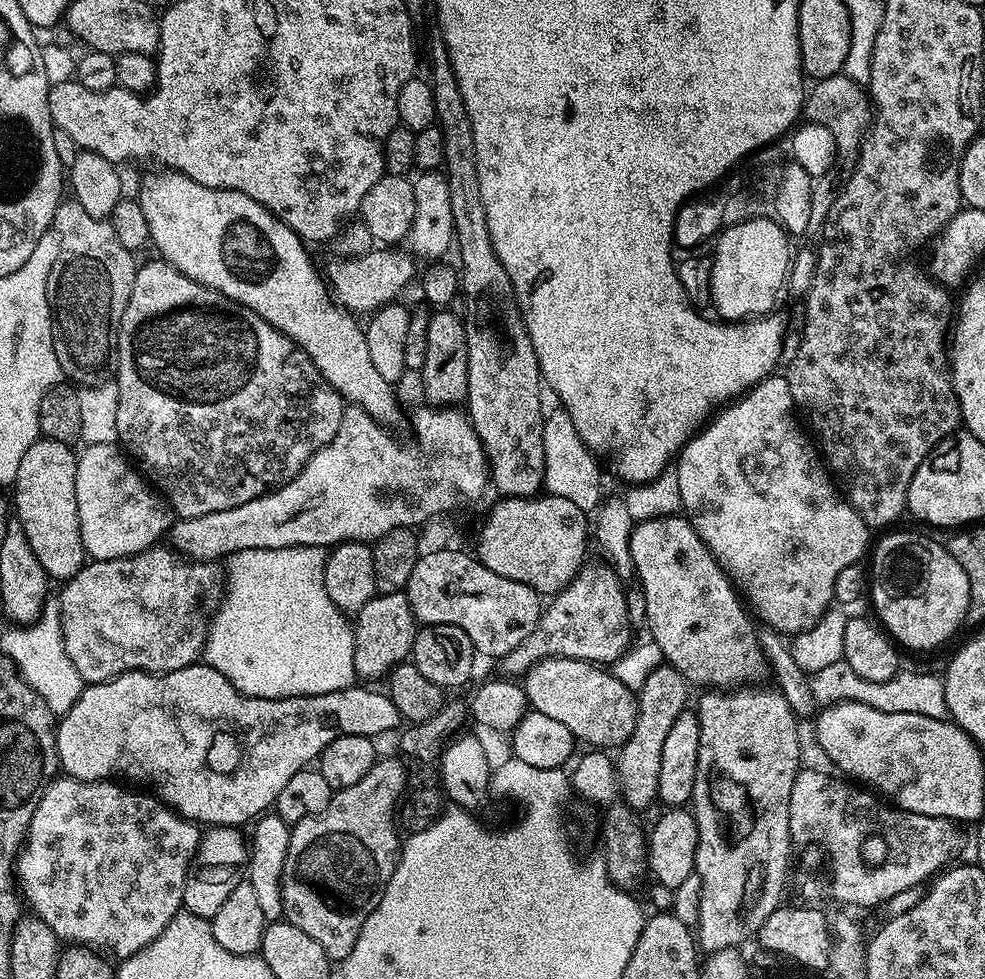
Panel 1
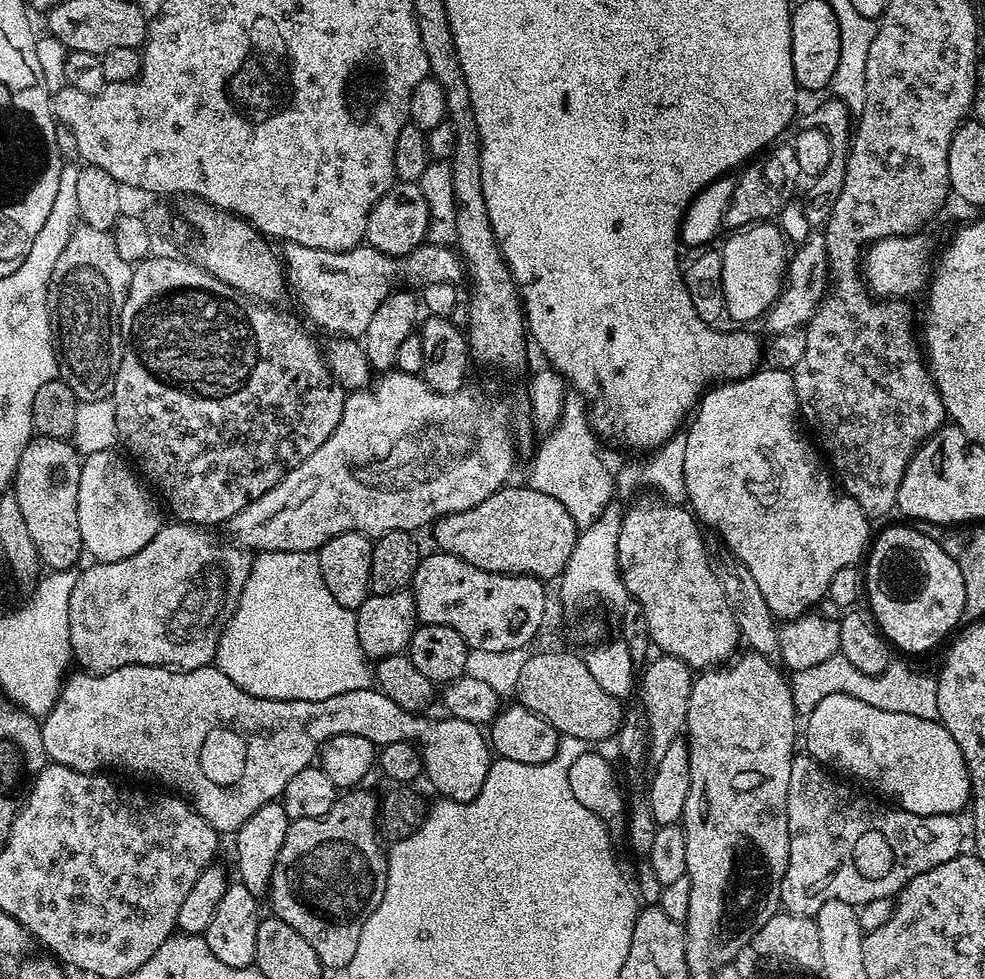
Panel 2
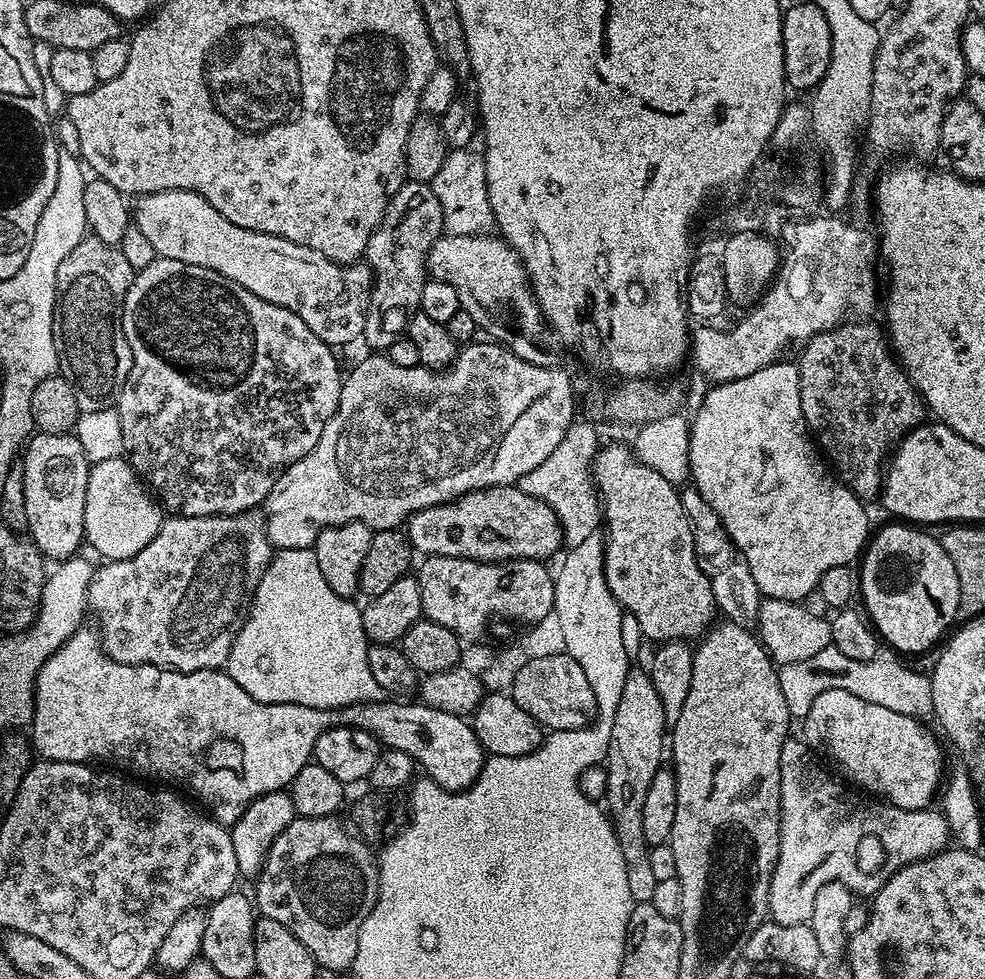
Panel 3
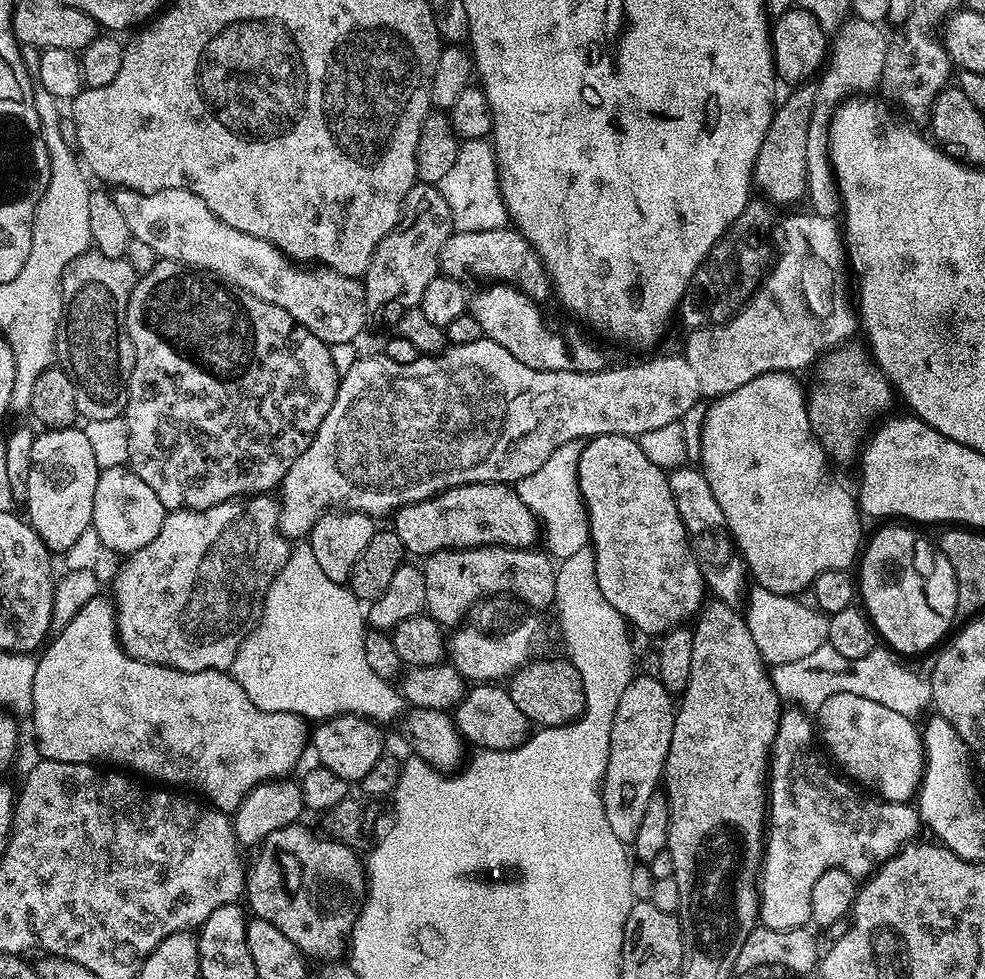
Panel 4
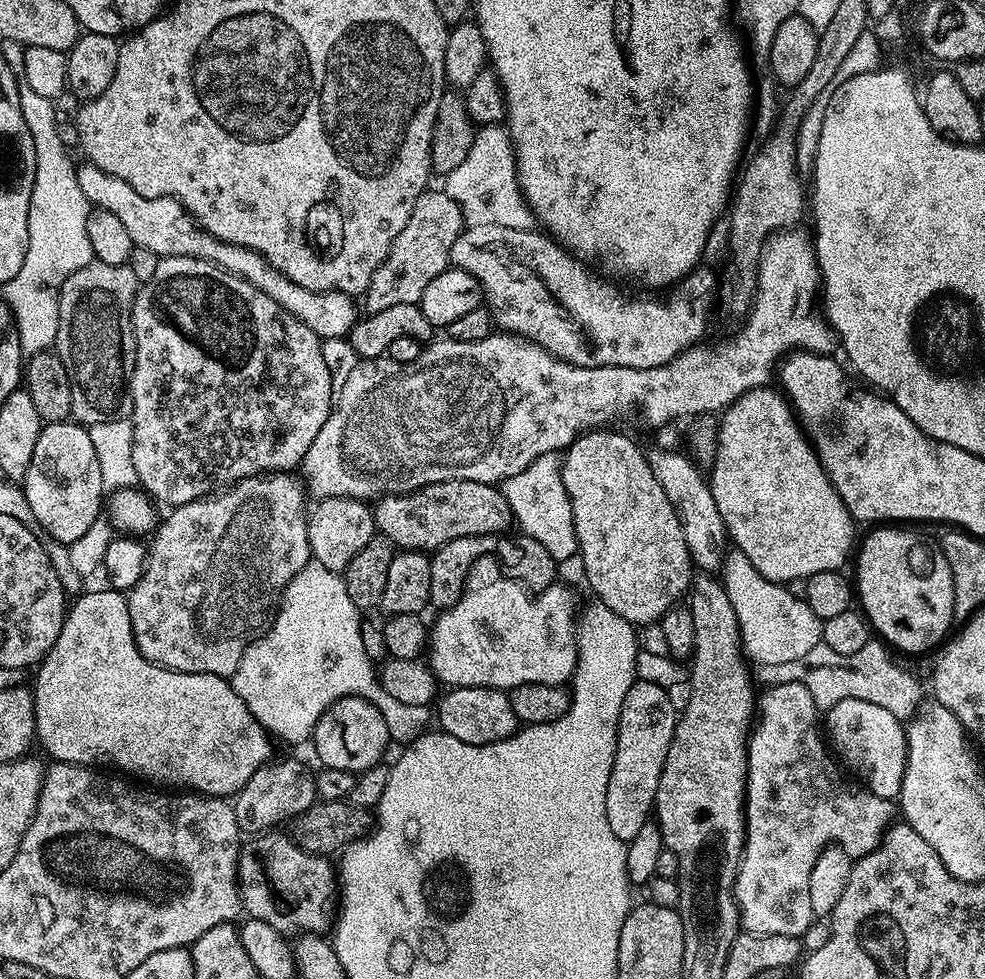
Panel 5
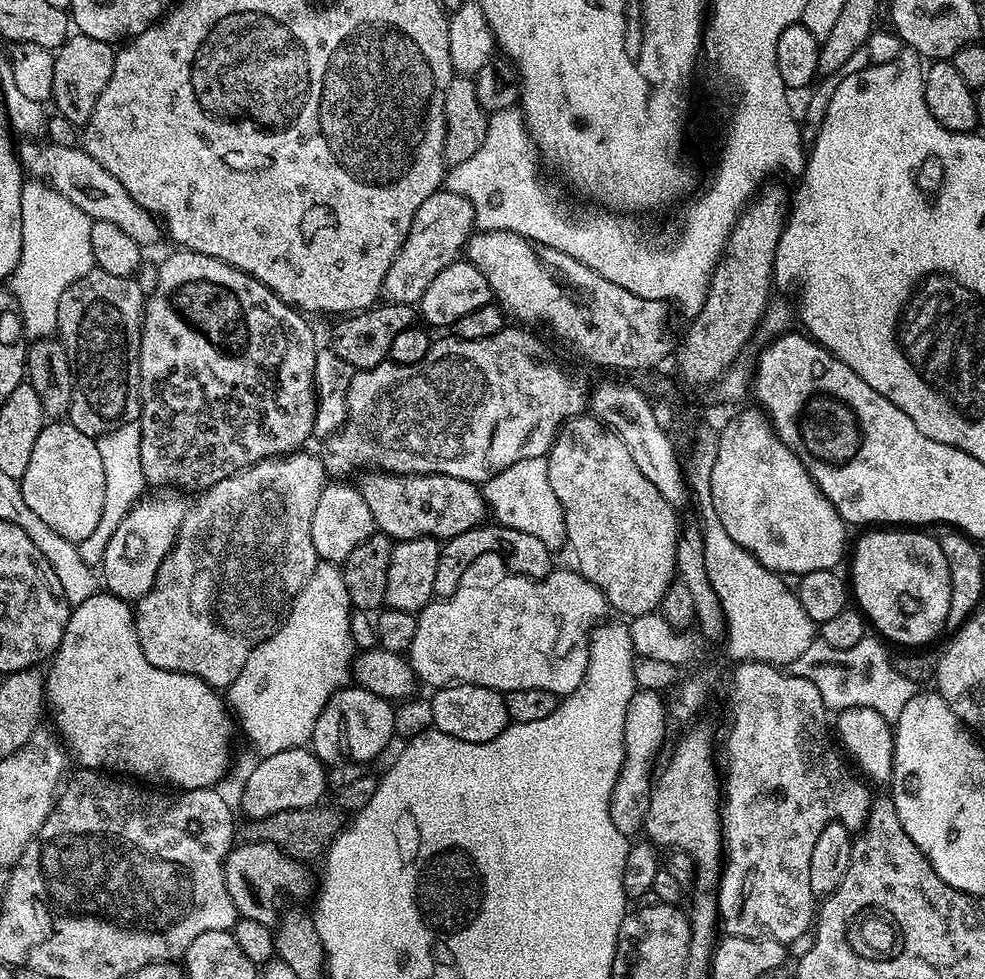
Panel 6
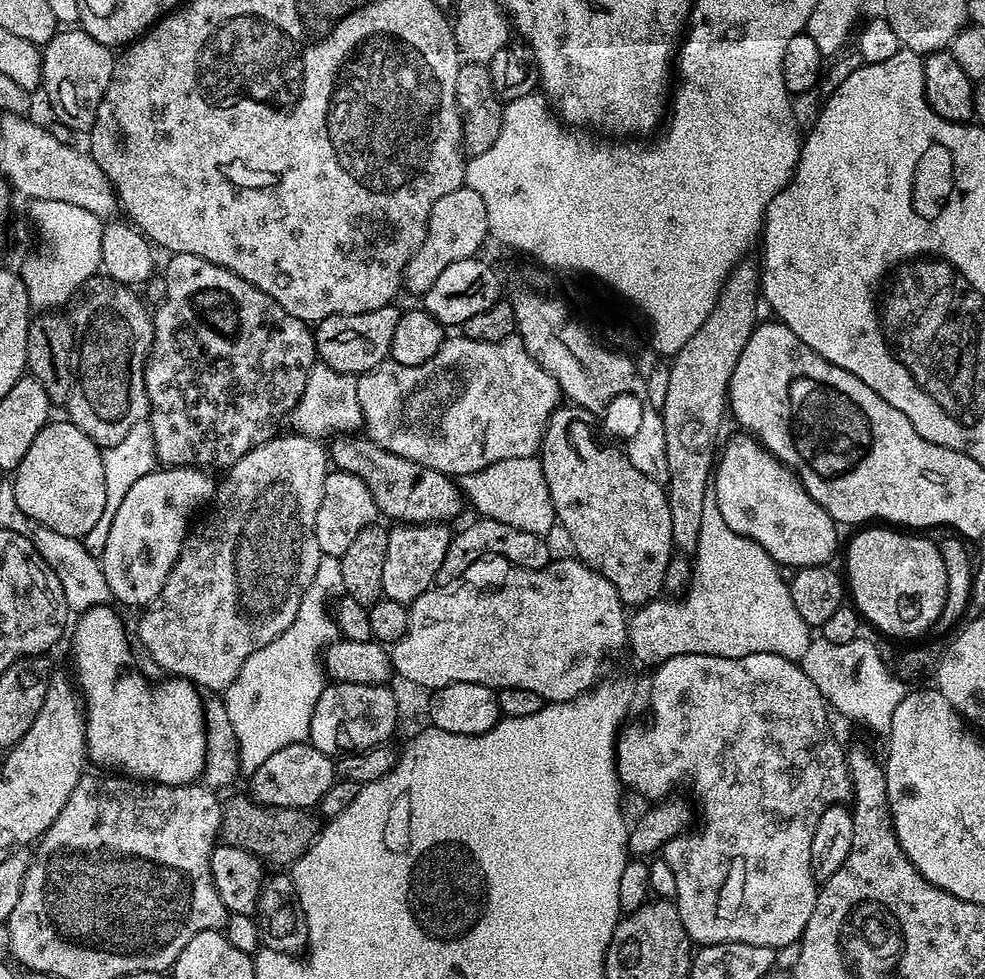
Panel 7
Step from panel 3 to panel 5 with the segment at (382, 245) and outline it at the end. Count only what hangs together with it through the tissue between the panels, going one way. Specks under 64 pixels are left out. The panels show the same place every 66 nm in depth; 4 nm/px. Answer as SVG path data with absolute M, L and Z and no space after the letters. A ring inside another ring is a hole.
M443 190L432 191L424 191L418 202L414 202L414 210L410 210L410 222L406 222L402 234L394 238L390 254L382 266L378 266L362 300L369 313L387 310L390 306L419 304L426 286L430 286L438 274L450 267L452 247L466 225L458 202L454 202L454 198L450 198Z

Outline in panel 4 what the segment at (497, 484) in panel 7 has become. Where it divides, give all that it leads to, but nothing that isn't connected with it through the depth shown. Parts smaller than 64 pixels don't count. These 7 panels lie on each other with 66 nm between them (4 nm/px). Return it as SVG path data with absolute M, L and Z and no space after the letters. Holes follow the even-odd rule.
M571 440L554 450L546 462L533 472L515 483L516 493L536 519L540 521L542 538L546 540L545 549L549 555L562 561L577 551L586 548L591 541L589 534L588 511L578 486L578 458L581 457L583 443Z

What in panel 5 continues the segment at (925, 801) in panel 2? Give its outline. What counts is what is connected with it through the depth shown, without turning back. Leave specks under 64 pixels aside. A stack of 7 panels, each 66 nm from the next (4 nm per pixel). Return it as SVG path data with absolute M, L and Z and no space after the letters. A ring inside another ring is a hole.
M846 698L826 712L826 736L843 767L863 787L883 800L899 797L908 761L908 734L900 718L872 702Z

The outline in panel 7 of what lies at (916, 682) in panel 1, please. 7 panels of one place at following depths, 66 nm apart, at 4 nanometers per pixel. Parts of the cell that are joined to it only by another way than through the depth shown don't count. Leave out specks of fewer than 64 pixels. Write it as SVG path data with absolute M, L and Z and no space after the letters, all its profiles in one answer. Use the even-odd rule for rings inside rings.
M821 636L815 637L809 641L800 665L835 713L838 711L864 724L880 736L886 736L892 729L894 711L907 695L908 688L905 681L893 675L879 647L876 648L866 636L838 644Z

